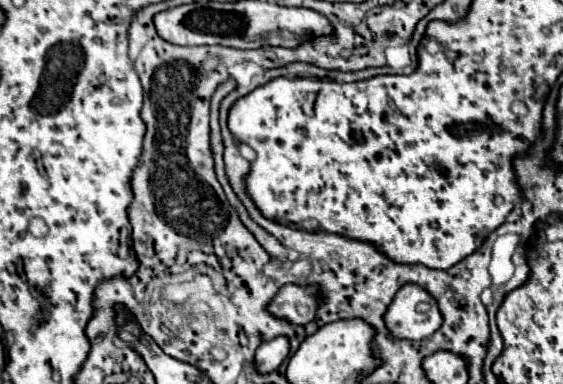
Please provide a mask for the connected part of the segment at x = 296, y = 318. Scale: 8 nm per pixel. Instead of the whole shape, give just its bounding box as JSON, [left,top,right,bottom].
[267,284,319,326]

